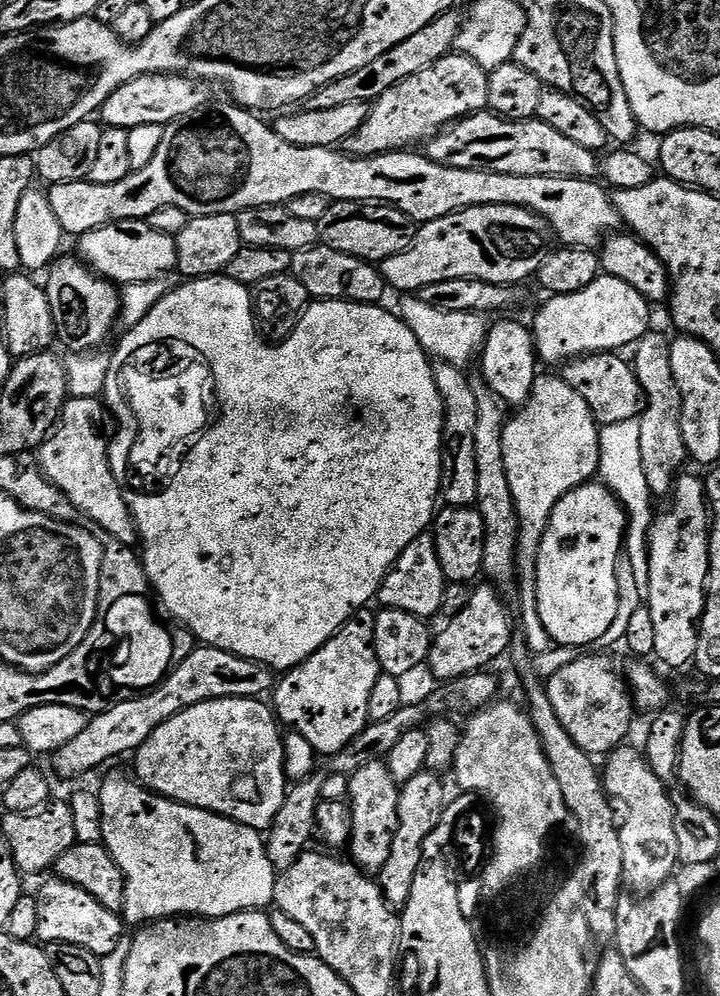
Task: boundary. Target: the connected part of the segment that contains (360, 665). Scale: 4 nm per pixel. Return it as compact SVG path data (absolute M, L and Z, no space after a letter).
M360 619L349 620L336 636L322 645L311 658L283 673L275 685L274 695L270 700L277 721L295 735L306 738L306 742L310 742L310 746L314 746L314 750L321 757L331 758L337 752L344 751L345 746L354 738L358 738L360 731L370 723L368 719L370 690L374 690L374 682L378 682L382 673L374 650L375 619Z

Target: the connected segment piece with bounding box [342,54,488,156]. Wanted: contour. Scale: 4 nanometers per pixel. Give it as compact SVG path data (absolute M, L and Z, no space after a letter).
M449 54L434 66L406 78L406 82L390 86L382 98L370 105L366 122L344 140L342 148L350 156L381 156L384 152L408 150L431 140L449 124L485 111L487 106L488 73L470 58Z

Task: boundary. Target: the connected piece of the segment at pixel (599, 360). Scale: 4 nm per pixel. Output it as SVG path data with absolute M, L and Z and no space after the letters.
M616 352L589 354L569 363L562 372L564 381L574 386L574 390L578 390L582 398L586 398L592 408L593 418L601 426L614 422L630 422L637 419L642 411L642 393L636 369L627 359L623 360L620 356L623 355Z

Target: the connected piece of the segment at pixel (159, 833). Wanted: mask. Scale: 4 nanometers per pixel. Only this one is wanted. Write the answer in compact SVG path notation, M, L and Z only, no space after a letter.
M124 776L110 777L98 788L98 795L102 802L102 843L124 875L122 916L129 925L143 926L169 918L219 918L235 912L264 910L273 903L278 873L268 857L265 837L257 829L236 824L217 812L167 800Z

